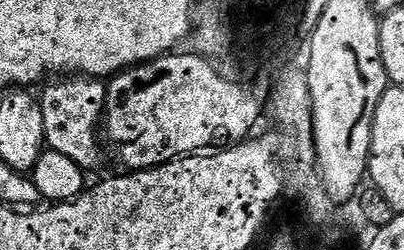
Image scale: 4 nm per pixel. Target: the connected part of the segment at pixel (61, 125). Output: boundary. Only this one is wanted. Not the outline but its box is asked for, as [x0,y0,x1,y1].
[38,76,107,172]

